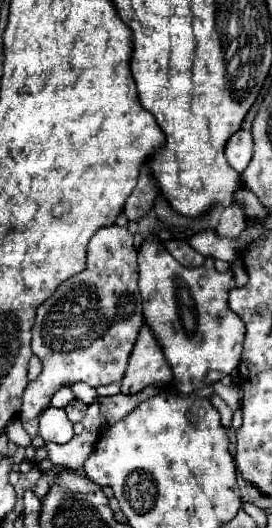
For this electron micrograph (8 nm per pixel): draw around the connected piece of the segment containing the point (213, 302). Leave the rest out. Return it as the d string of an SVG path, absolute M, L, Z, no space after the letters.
M150 235L142 241L138 249L138 287L144 305L144 321L152 327L154 335L158 337L164 349L164 355L174 371L174 387L178 391L192 393L214 381L220 381L238 367L244 341L244 323L242 319L238 319L238 315L230 311L226 303L228 291L232 287L230 271L218 273L212 265L202 265L198 269L184 267L168 253L166 245L156 235Z

